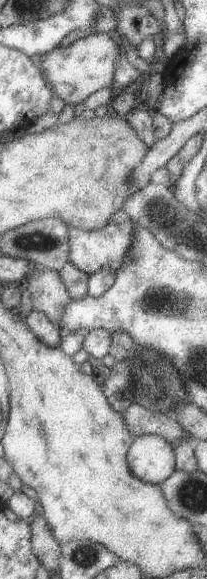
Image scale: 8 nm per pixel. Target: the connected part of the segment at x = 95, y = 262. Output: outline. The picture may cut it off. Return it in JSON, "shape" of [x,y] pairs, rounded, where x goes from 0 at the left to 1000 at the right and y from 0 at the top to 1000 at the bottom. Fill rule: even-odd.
{"shape":[[[570,361],[512,382],[512,389],[493,396],[396,399],[372,394],[338,394],[338,399],[329,399],[329,409],[338,409],[329,453],[348,454],[382,468],[415,472],[420,477],[464,472],[502,458],[541,461],[551,472],[560,472],[570,461],[589,458],[599,444],[618,444],[618,437],[628,437],[628,420],[638,420],[638,409],[647,409],[647,402],[638,402],[647,392],[638,389],[647,385],[628,380],[628,375],[589,361]]]}

